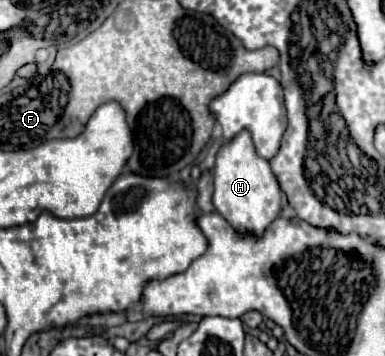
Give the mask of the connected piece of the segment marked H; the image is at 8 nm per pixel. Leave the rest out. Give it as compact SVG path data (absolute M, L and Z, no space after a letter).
M241 130L237 136L227 140L219 148L213 168L213 180L215 180L213 206L239 232L243 234L253 232L255 236L261 236L261 232L277 218L281 210L281 188L269 162L255 152L249 130Z

